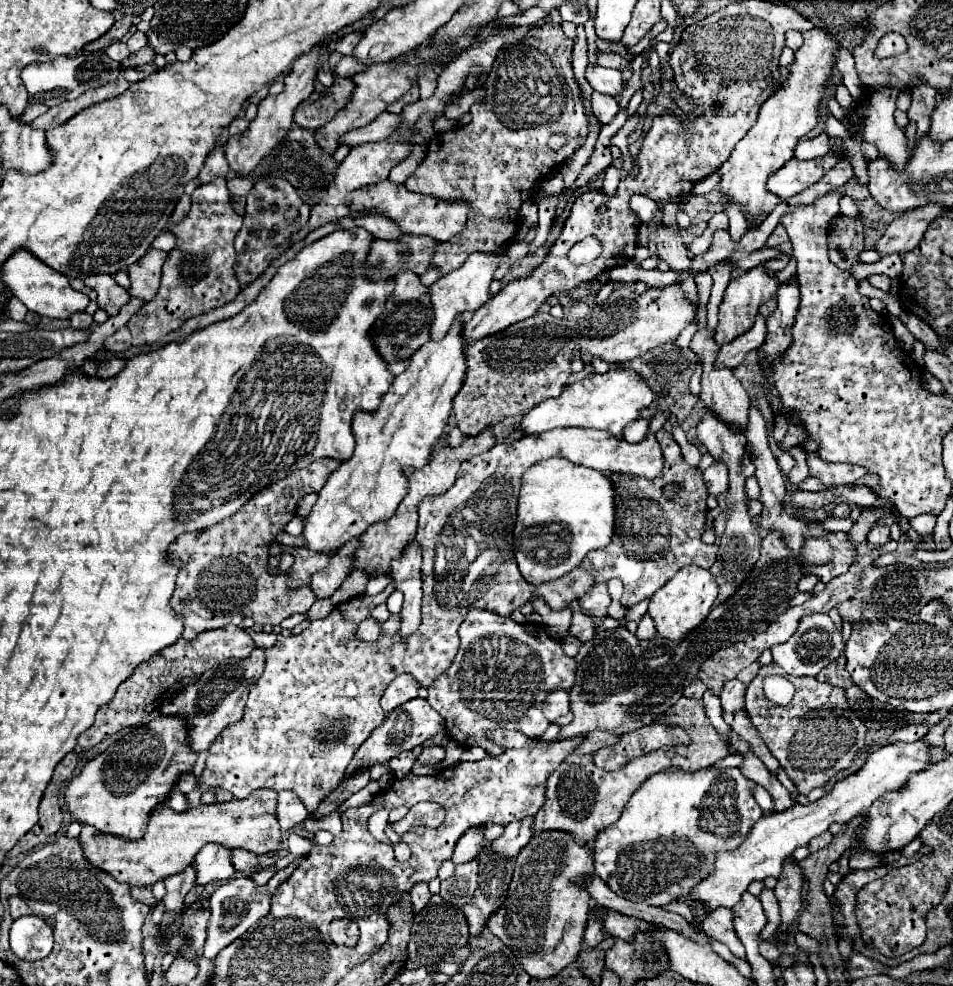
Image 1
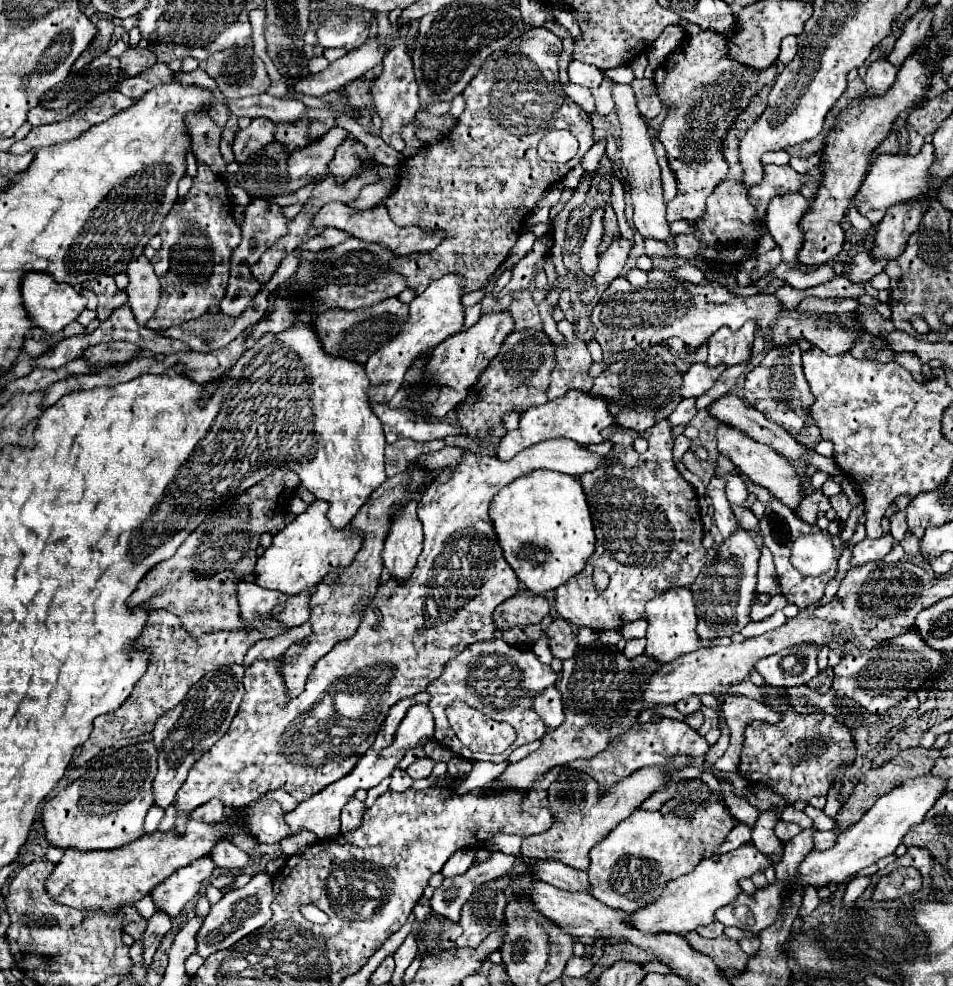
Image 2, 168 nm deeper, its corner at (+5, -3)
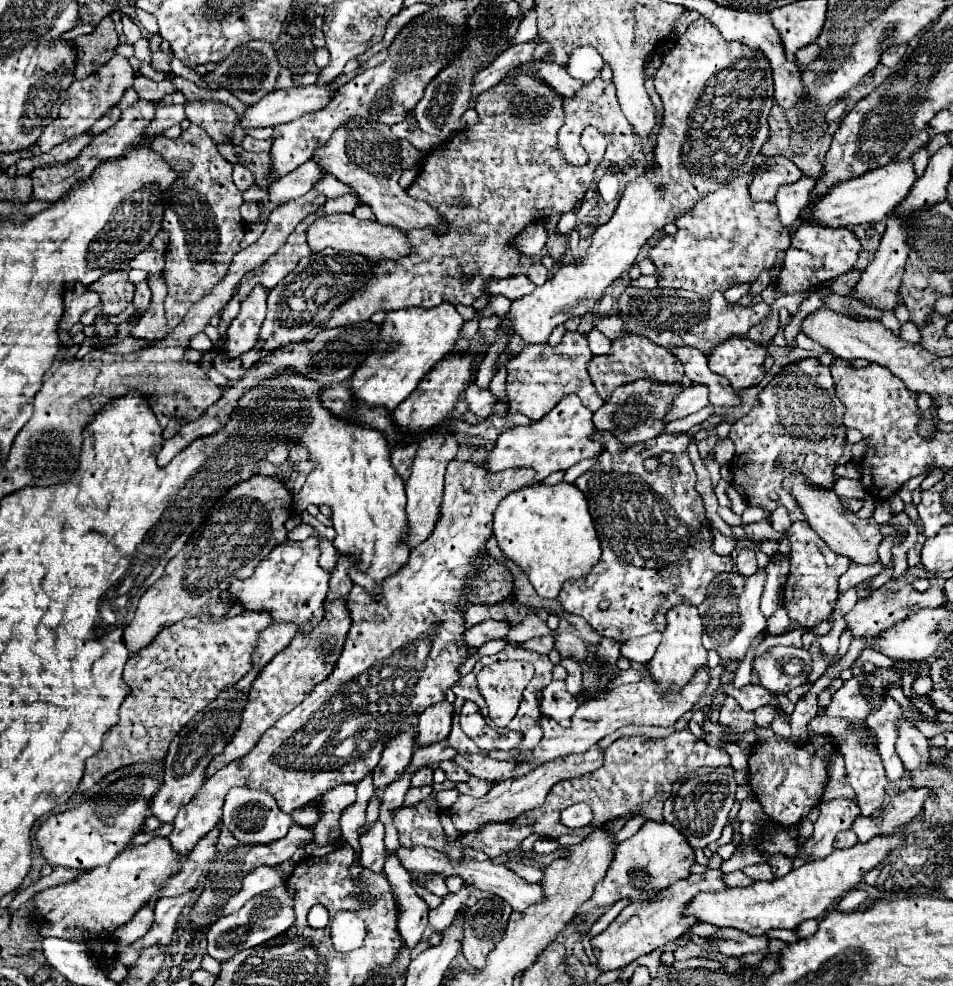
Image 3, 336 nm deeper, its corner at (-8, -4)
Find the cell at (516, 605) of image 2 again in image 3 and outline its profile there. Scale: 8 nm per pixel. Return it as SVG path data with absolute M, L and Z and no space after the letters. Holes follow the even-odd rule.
M487 619L487 621L481 621L479 625L471 627L469 631L465 631L463 643L471 649L479 649L483 643L487 643L491 639L503 639L509 633L509 629L511 629L511 625L507 621Z

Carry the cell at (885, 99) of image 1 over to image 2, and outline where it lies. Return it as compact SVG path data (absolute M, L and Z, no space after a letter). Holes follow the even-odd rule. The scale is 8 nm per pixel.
M876 60L870 64L866 76L864 76L864 84L866 84L866 92L868 96L880 96L886 94L886 90L892 88L892 84L896 82L896 68L888 62L888 60Z

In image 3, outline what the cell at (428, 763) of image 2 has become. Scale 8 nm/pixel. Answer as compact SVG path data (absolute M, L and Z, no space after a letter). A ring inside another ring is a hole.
M417 769L413 775L411 775L411 787L423 787L423 785L431 785L433 781L433 769Z

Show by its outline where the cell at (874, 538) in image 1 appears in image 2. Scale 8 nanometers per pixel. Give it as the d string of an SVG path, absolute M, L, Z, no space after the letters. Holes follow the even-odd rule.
M882 534L876 540L866 538L866 540L858 542L852 548L852 566L858 566L862 562L870 562L870 560L882 560L892 550L892 542L894 542L892 534Z

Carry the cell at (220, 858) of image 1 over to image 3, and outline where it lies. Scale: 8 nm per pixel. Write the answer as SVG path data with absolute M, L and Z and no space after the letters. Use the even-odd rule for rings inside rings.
M191 893L179 895L179 897L163 897L157 901L155 905L155 921L151 925L151 929L133 943L135 949L145 949L151 945L159 945L159 947L167 947L171 943L171 937L175 933L175 921L179 917L179 913L183 911L183 907L189 903Z

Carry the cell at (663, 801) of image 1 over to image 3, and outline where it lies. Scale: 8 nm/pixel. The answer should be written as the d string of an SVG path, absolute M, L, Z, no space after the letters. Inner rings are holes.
M647 821L631 839L615 847L615 857L605 879L599 883L599 887L595 887L595 895L579 907L575 917L589 929L607 911L610 907L608 905L613 905L615 901L629 897L633 903L639 903L643 899L655 897L661 889L673 885L675 881L687 879L689 867L693 863L691 845L683 839L683 835L679 835L673 825Z

